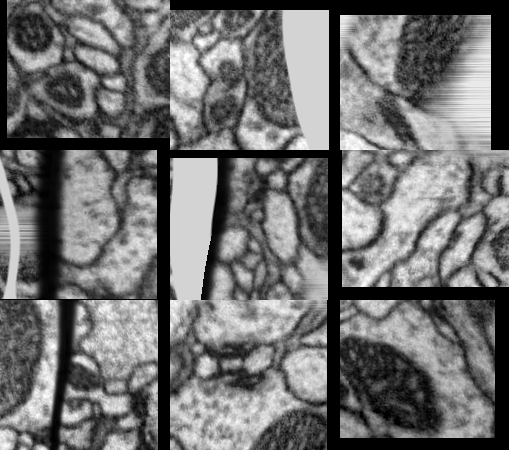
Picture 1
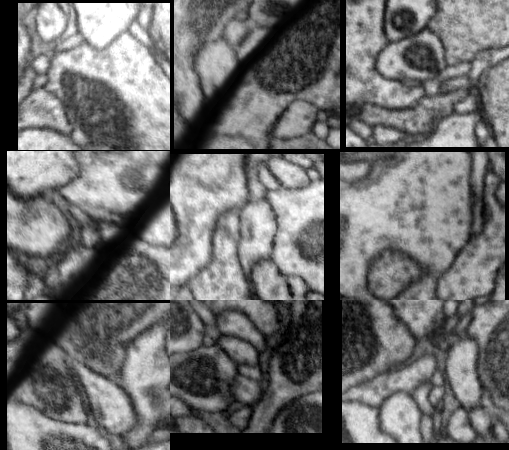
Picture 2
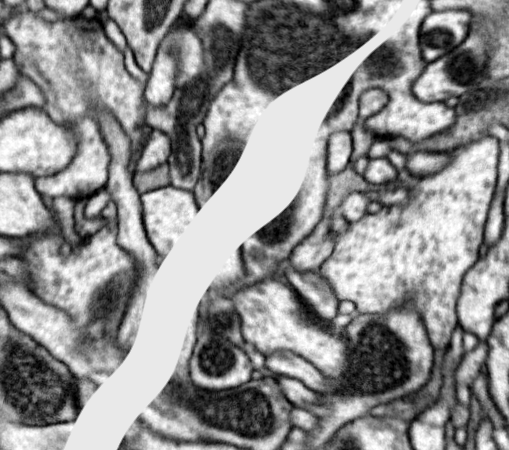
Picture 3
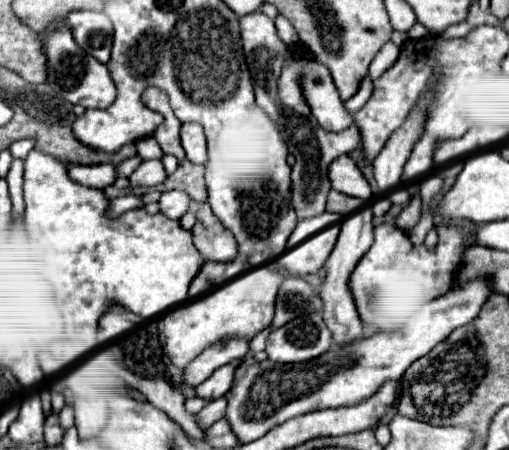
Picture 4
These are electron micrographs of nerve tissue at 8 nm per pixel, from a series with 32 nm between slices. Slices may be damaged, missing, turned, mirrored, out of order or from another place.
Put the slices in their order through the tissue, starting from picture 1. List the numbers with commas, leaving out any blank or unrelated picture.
1, 2, 3, 4

